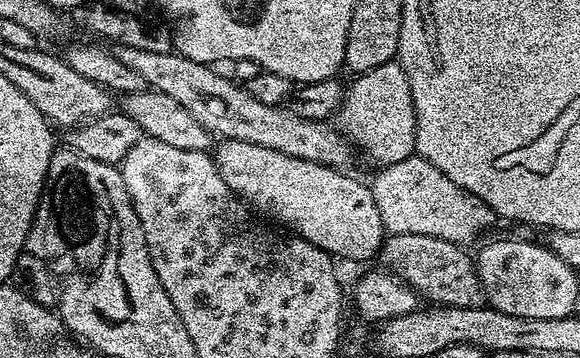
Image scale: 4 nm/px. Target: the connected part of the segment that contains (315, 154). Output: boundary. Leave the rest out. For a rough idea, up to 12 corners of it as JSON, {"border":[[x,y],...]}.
{"border":[[177,51],[114,54],[222,140],[346,166],[334,124],[253,99]]}

